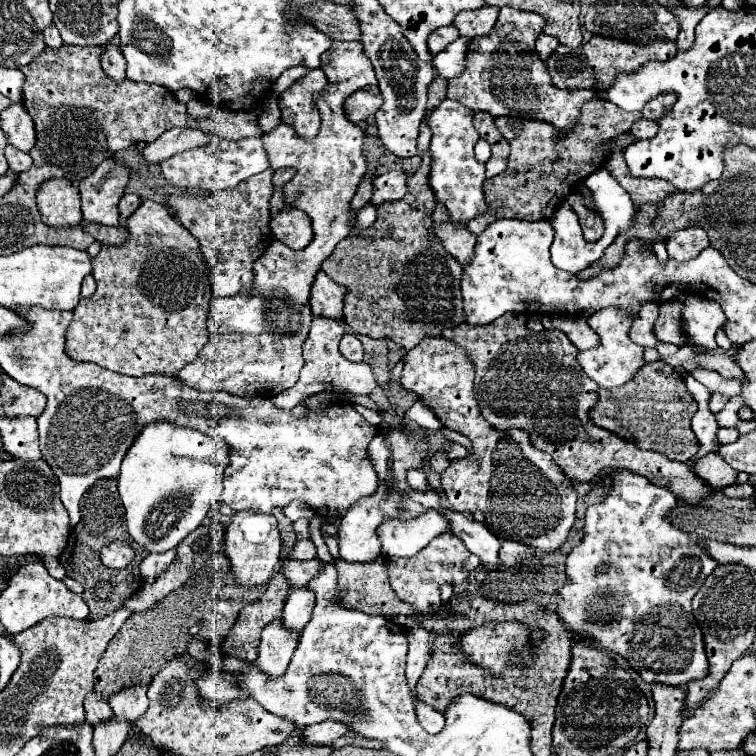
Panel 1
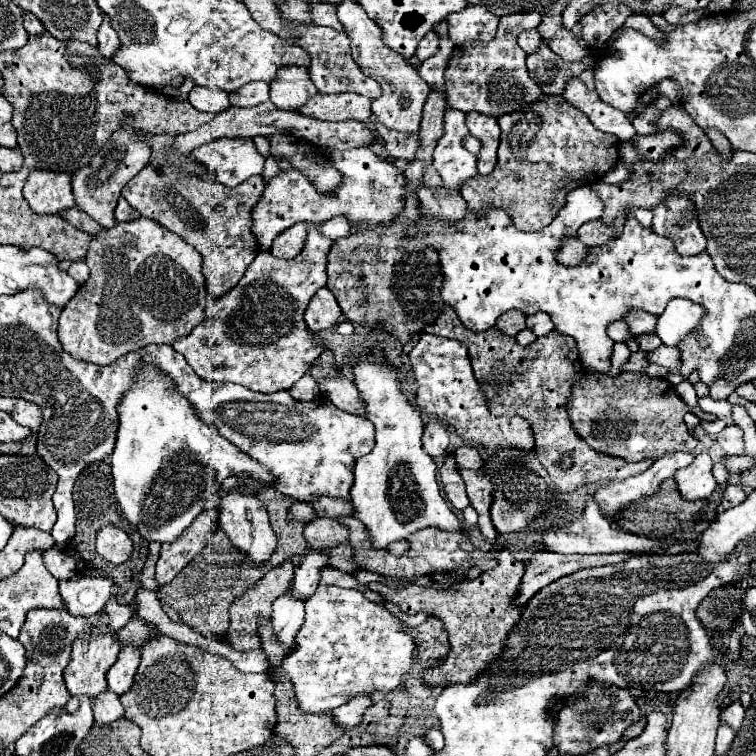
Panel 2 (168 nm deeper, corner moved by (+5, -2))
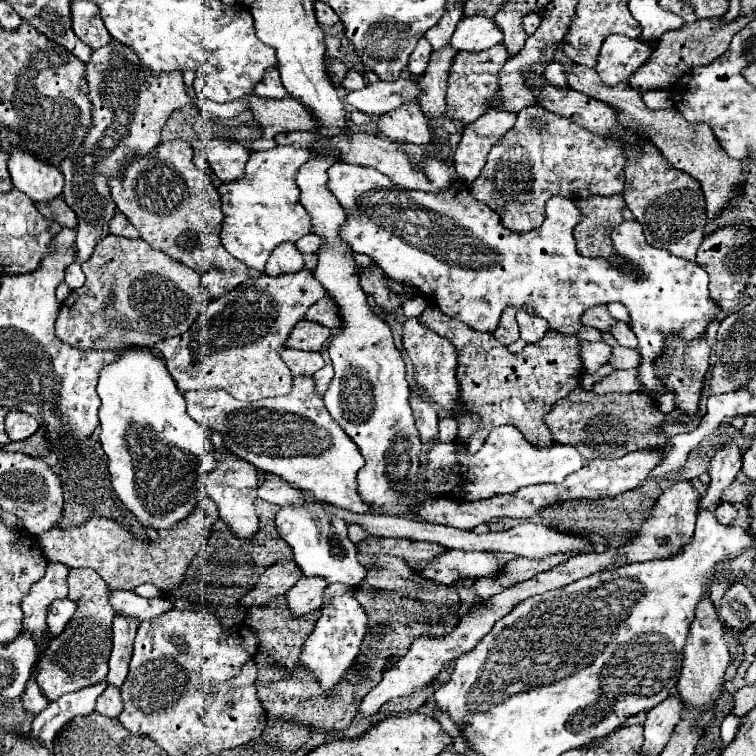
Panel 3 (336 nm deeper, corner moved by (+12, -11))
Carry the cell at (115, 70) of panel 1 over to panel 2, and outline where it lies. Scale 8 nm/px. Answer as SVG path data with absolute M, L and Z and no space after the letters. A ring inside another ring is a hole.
M107 15L103 17L103 23L101 23L101 27L99 27L97 37L99 37L99 45L97 45L99 53L101 53L105 59L111 59L113 53L119 49L119 37L117 37L117 33L113 31Z

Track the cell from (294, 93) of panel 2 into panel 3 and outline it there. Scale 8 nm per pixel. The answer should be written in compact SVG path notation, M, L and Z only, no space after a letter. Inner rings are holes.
M268 68L268 72L264 72L264 76L262 76L260 84L256 84L254 92L264 98L286 98L288 96L276 68Z

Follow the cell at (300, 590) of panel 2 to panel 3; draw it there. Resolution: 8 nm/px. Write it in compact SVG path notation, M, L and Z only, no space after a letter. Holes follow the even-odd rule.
M306 496L306 508L280 508L276 512L276 532L294 550L294 560L304 572L304 576L320 576L330 584L342 582L346 586L356 586L364 580L368 568L356 558L356 546L348 538L348 522L332 516L324 510L324 502Z

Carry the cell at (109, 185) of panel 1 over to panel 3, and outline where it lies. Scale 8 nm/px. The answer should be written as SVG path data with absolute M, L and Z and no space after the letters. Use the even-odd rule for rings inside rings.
M110 40L106 46L92 52L92 58L86 64L86 80L90 88L88 98L92 100L92 126L84 138L84 146L80 146L80 152L76 152L76 156L68 156L60 164L66 178L64 200L78 218L78 264L86 262L94 246L108 236L108 224L116 214L116 204L110 198L106 184L108 176L116 176L120 172L120 162L152 152L160 142L160 130L170 114L190 104L180 72L162 72L156 76L146 68L140 68L140 60L136 60L132 48L116 40Z

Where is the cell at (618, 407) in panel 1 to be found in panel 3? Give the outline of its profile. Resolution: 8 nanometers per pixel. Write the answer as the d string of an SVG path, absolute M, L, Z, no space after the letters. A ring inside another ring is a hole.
M576 388L566 398L558 400L554 408L544 416L544 424L552 432L556 444L574 446L586 460L596 458L622 458L634 450L664 448L666 438L658 436L658 424L664 420L664 414L658 410L656 400L644 392L630 394L594 394L590 390Z

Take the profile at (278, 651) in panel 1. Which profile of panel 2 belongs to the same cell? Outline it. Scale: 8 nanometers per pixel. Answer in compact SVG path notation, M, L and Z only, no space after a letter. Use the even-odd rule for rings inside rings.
M291 589L285 595L281 595L279 599L275 599L269 619L273 625L275 639L277 639L279 647L283 647L285 651L293 651L295 635L299 633L299 629L303 625L303 617L305 617L303 601L293 599Z

